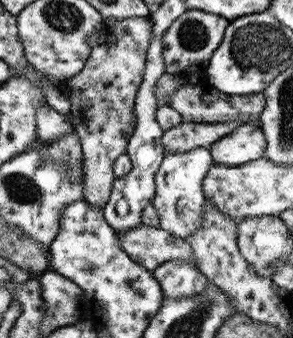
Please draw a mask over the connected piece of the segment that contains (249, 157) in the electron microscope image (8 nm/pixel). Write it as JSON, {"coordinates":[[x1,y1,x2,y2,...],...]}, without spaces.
{"coordinates":[[245,123,208,147,215,163,228,167,256,161,264,156,266,138,259,125]]}

